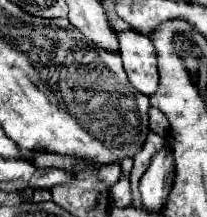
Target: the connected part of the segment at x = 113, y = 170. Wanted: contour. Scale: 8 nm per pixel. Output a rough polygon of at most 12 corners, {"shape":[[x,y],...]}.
{"shape":[[120,165],[100,166],[99,181],[114,186],[121,176]]}

